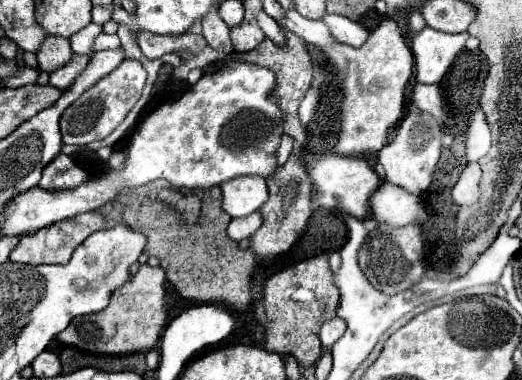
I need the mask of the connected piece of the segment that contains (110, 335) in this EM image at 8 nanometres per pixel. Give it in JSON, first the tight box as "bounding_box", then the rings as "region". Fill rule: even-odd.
{"bounding_box":[58,264,168,354],"region":[[[142,264],[136,276],[132,276],[132,282],[128,282],[128,286],[112,294],[108,310],[74,318],[72,326],[68,326],[68,330],[58,334],[58,340],[92,354],[148,352],[156,346],[162,334],[162,328],[166,326],[166,320],[168,320],[164,296],[166,296],[164,268],[160,266],[152,268],[148,264]]]}

